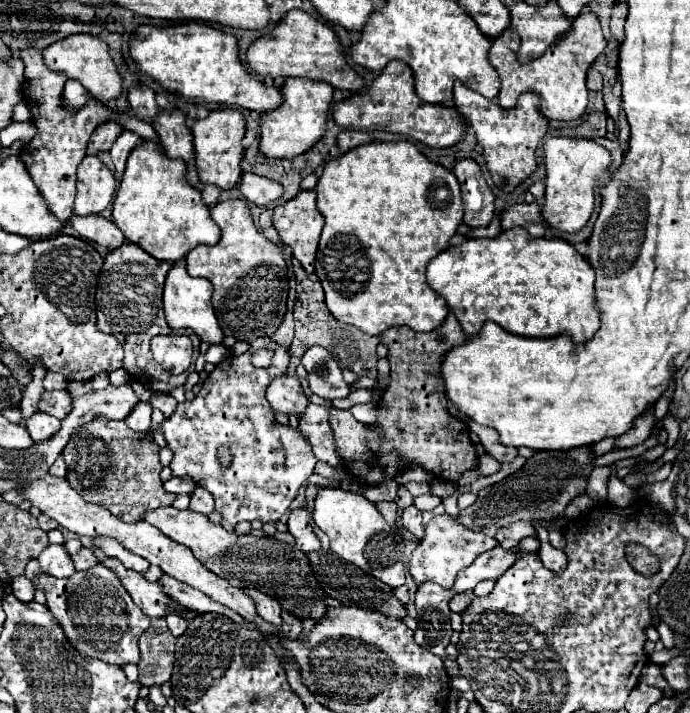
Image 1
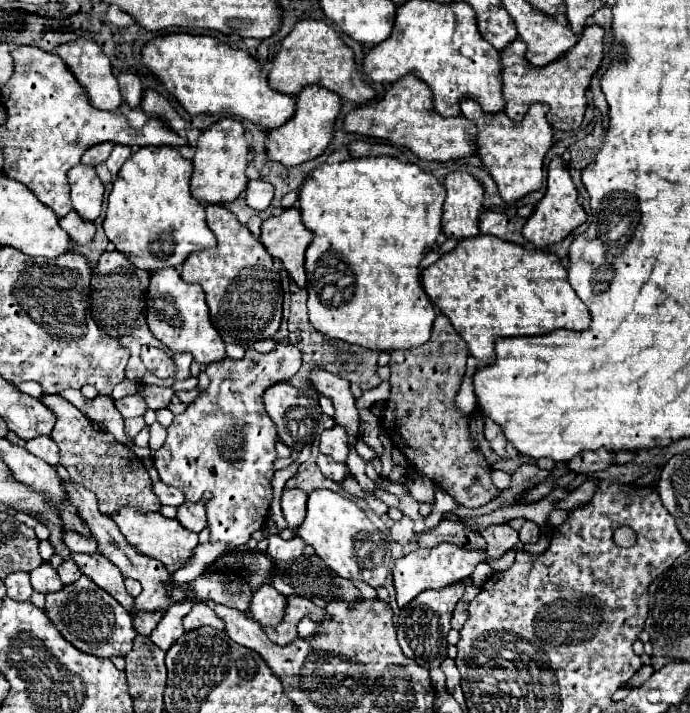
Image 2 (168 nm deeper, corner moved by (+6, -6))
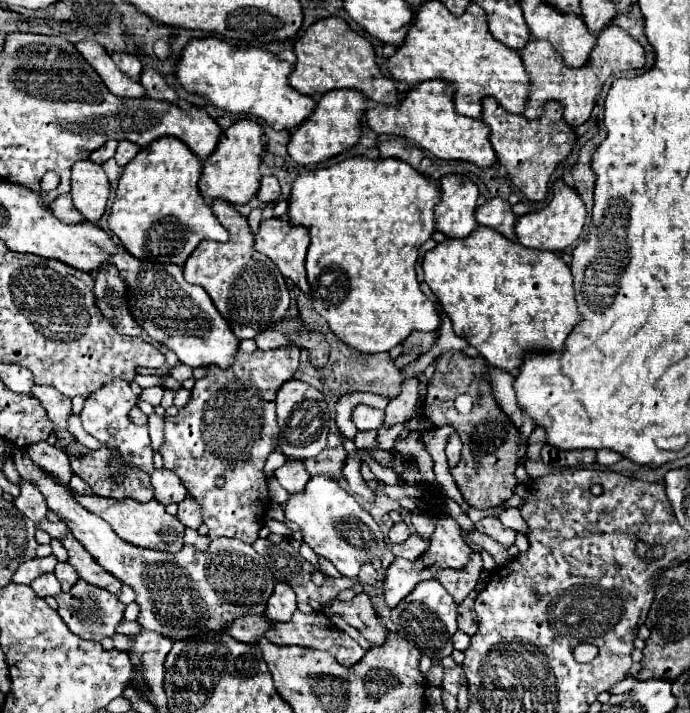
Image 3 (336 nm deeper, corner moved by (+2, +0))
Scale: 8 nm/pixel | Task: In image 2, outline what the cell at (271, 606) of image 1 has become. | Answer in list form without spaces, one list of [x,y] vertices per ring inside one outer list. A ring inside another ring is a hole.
[[[263,585],[261,589],[257,589],[249,601],[249,611],[253,615],[253,619],[263,625],[263,627],[275,627],[281,617],[283,617],[283,609],[285,609],[287,599],[273,589],[271,585]]]

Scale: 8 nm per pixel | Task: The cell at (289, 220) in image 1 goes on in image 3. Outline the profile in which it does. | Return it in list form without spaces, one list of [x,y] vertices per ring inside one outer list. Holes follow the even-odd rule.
[[[267,219],[261,223],[255,235],[255,249],[267,255],[305,295],[309,295],[309,283],[305,275],[305,253],[309,245],[309,233],[303,227],[291,227],[283,219]]]

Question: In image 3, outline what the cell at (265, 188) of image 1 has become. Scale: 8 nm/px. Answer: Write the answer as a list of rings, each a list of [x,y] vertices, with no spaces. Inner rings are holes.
[[[263,177],[261,181],[261,189],[257,193],[257,199],[263,201],[263,203],[273,203],[281,197],[281,187],[279,187],[279,181],[277,177]]]

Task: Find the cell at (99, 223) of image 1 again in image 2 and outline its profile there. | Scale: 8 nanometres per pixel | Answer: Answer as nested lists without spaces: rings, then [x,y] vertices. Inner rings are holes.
[[[69,211],[69,215],[59,219],[59,225],[77,245],[89,245],[95,237],[95,223],[81,219],[75,211]]]

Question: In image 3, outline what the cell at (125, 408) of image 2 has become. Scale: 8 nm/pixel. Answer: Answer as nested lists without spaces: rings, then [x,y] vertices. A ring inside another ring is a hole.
[[[159,385],[157,387],[149,387],[149,389],[143,389],[143,393],[141,393],[141,399],[147,401],[147,403],[151,403],[153,407],[161,403],[161,397],[163,397],[163,387],[159,387]]]

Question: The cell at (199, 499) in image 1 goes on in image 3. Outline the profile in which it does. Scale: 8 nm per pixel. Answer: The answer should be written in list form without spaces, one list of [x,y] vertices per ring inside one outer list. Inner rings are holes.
[[[185,497],[181,503],[179,503],[179,511],[177,511],[177,519],[185,525],[185,527],[191,527],[191,529],[197,529],[203,519],[201,519],[201,509],[197,505],[197,501],[193,501],[193,497]]]

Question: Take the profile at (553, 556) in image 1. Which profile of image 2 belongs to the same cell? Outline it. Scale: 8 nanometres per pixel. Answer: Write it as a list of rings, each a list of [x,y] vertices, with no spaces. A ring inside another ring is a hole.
[[[511,519],[509,525],[515,527],[515,529],[519,529],[521,543],[537,543],[539,537],[541,537],[541,529],[533,521],[527,521],[527,519]]]

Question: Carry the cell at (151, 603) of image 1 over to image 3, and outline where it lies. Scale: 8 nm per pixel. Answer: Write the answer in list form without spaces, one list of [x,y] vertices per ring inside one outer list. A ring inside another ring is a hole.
[[[71,533],[63,535],[59,541],[61,541],[63,547],[67,549],[67,553],[69,553],[69,563],[77,569],[79,579],[83,579],[83,581],[87,581],[87,583],[91,583],[91,585],[95,585],[95,587],[107,589],[109,593],[115,593],[115,595],[119,593],[121,583],[115,581],[115,577],[109,575],[105,569],[101,569],[101,565],[85,551],[85,547],[83,547]]]

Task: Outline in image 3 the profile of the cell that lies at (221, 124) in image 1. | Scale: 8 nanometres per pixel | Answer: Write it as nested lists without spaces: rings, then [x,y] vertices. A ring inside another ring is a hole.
[[[241,119],[233,123],[227,131],[223,131],[219,145],[213,155],[207,157],[203,163],[203,173],[199,181],[199,191],[203,197],[211,199],[223,199],[235,205],[249,203],[261,185],[261,173],[259,163],[263,157],[263,127],[251,119]]]

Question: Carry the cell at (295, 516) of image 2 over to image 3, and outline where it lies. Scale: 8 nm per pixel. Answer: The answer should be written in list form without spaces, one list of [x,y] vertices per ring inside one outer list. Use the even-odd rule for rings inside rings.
[[[289,459],[283,467],[279,467],[275,471],[275,477],[287,493],[301,493],[309,481],[309,473],[305,471],[305,465],[293,459]]]

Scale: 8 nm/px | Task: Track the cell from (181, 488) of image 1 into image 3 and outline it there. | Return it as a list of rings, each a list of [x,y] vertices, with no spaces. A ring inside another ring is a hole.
[[[157,469],[151,475],[151,485],[153,485],[155,499],[163,505],[179,503],[187,495],[187,489],[181,485],[179,477],[167,469]]]

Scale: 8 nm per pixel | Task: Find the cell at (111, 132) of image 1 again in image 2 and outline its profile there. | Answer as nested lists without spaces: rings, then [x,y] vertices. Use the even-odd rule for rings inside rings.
[[[111,141],[97,143],[97,145],[89,147],[89,149],[83,153],[81,163],[85,163],[85,165],[93,165],[93,167],[99,165],[99,163],[105,163],[107,157],[109,157],[109,153],[111,153],[111,149],[113,149],[113,143],[111,143]]]

